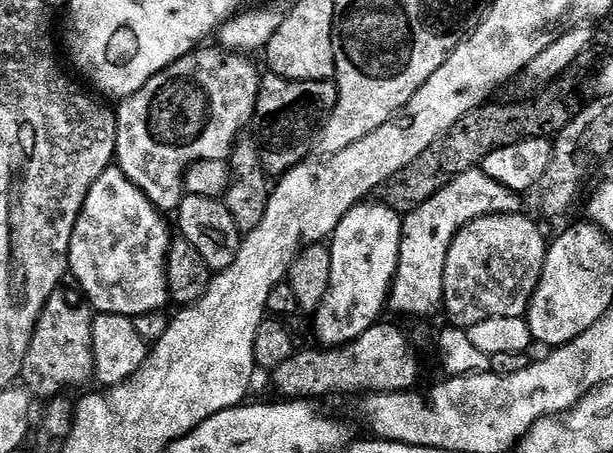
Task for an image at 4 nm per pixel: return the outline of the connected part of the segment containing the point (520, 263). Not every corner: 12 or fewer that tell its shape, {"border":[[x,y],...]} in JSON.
{"border":[[481,216],[447,254],[444,311],[522,318],[549,254],[540,226]]}

